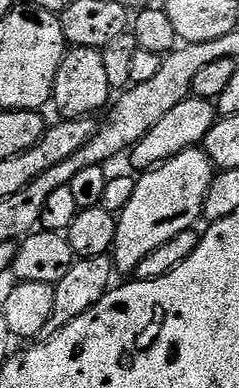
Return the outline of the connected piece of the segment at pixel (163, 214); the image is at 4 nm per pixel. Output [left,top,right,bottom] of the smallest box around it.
[113,148,217,275]

